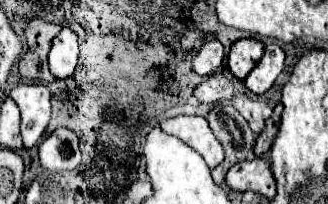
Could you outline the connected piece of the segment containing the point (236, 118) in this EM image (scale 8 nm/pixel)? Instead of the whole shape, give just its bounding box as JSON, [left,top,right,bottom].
[206,103,256,185]

